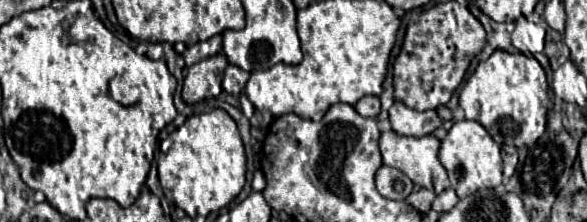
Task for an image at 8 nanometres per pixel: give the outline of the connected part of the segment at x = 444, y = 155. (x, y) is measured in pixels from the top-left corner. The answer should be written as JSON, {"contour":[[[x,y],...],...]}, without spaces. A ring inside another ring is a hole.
{"contour":[[[467,119],[455,121],[447,137],[441,141],[439,161],[447,169],[451,177],[451,185],[459,197],[467,197],[477,189],[497,187],[503,177],[499,145],[491,139],[491,135],[485,131],[485,127],[479,121],[467,121]]]}

